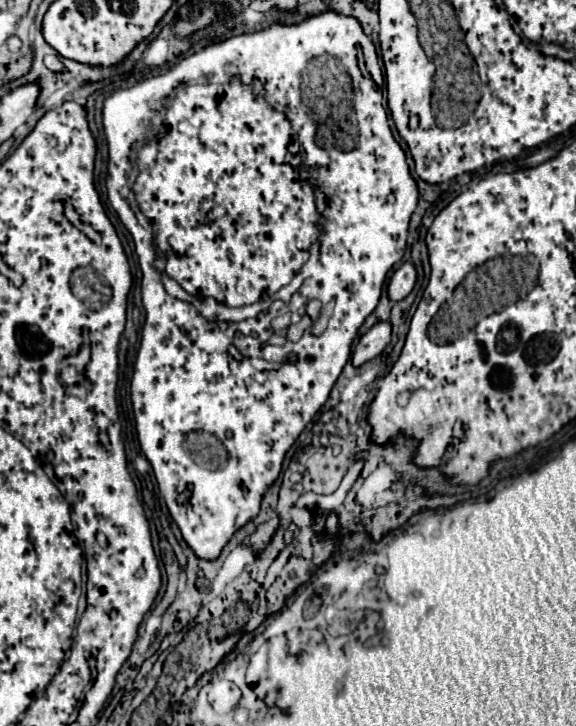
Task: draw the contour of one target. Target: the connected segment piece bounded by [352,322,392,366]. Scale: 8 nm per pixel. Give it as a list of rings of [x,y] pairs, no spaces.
[[[378,322],[374,324],[356,344],[354,354],[352,354],[352,364],[354,366],[362,366],[364,362],[376,358],[390,342],[390,334],[392,334],[392,326],[390,322]]]

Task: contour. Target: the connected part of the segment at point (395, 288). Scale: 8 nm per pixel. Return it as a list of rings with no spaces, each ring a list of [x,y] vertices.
[[[404,262],[390,278],[388,282],[388,296],[390,300],[402,300],[406,298],[412,290],[414,290],[414,284],[416,284],[416,268],[412,262]]]

